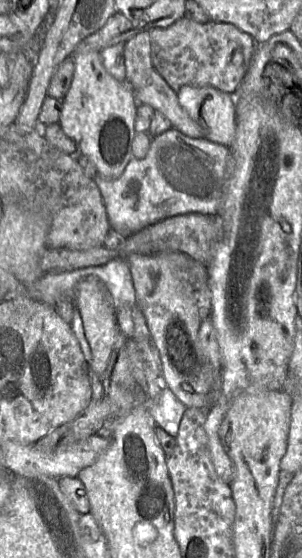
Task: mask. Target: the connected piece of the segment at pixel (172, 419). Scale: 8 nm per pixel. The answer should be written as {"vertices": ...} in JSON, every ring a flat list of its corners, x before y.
{"vertices":[[165,385,158,399,148,406,156,425,173,437,178,434,180,422,187,407]]}

